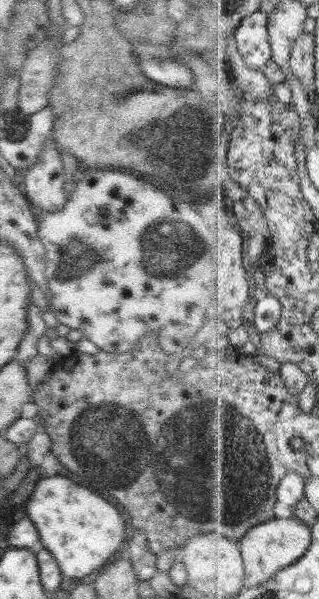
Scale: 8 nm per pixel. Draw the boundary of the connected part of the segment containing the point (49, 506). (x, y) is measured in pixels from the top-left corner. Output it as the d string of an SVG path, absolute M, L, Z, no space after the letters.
M41 476L27 504L27 516L34 522L39 540L51 550L63 576L85 578L103 568L126 541L125 514L89 488L71 482L65 476Z

